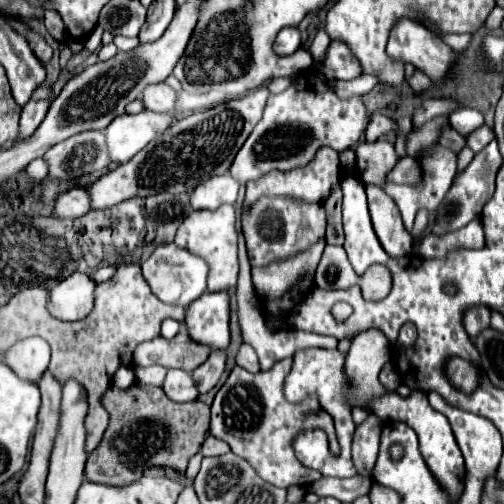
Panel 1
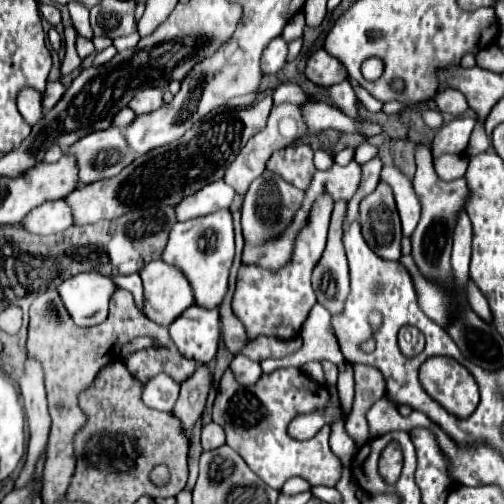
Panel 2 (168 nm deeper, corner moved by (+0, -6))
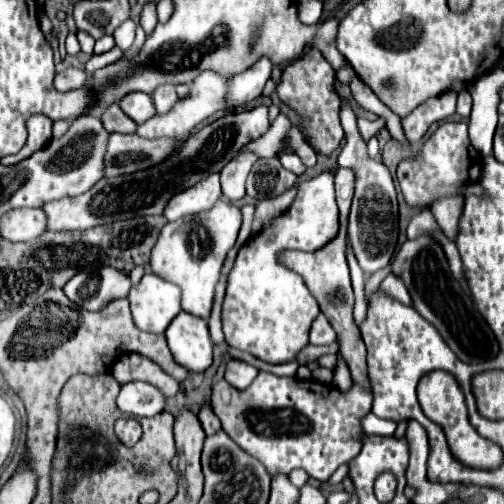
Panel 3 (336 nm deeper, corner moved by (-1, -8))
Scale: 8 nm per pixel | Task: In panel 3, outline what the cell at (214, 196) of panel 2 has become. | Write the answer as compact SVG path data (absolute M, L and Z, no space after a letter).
M219 174L203 180L203 184L195 184L183 192L179 192L179 196L175 196L175 200L171 200L171 204L167 204L167 212L163 212L163 216L167 220L179 220L183 216L193 216L199 214L203 210L211 210L213 204L223 196L221 192L221 184L219 184Z

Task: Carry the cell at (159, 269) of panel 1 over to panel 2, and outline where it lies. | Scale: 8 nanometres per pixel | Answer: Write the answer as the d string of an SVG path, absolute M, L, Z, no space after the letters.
M154 260L140 270L144 284L144 314L160 326L170 326L186 308L194 304L186 276L162 260Z

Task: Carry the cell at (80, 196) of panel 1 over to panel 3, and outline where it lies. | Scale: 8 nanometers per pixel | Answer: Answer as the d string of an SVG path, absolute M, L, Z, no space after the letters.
M19 208L7 212L1 222L1 236L11 242L27 242L47 232L47 214L43 208Z

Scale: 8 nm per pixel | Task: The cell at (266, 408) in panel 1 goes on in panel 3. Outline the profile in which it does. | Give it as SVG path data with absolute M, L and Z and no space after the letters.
M259 372L255 384L251 384L247 390L237 390L225 380L219 380L213 386L211 408L221 420L223 430L229 434L229 438L249 456L257 458L267 468L271 478L277 474L289 474L295 468L303 468L311 478L327 482L341 464L347 464L359 454L363 446L361 420L371 412L371 396L363 392L363 388L355 388L355 384L347 394L341 394L335 386L321 384L313 378L299 380L297 376L289 378Z

